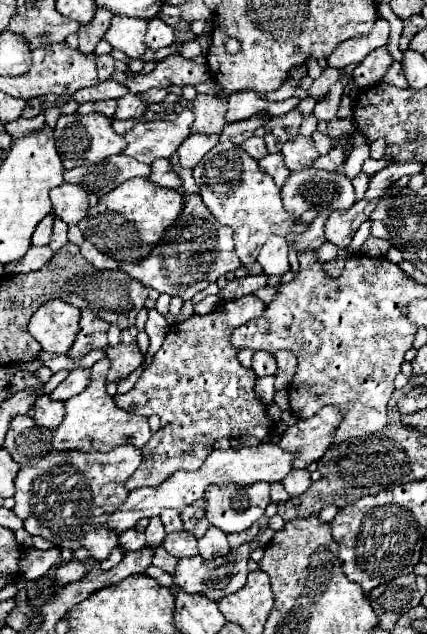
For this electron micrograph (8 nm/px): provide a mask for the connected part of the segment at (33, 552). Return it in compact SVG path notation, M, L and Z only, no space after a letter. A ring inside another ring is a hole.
M24 548L24 554L20 556L20 572L26 580L42 578L58 560L60 550L38 550L38 548Z

